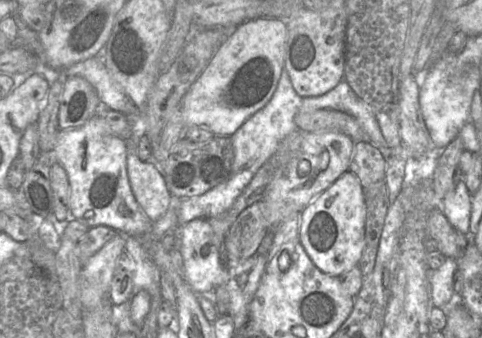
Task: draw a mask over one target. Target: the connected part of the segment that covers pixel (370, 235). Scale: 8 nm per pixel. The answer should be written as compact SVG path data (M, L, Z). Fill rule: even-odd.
M385 180L364 188L364 201L366 207L365 246L358 266L362 275L367 276L375 266L379 241L389 208L388 188Z

